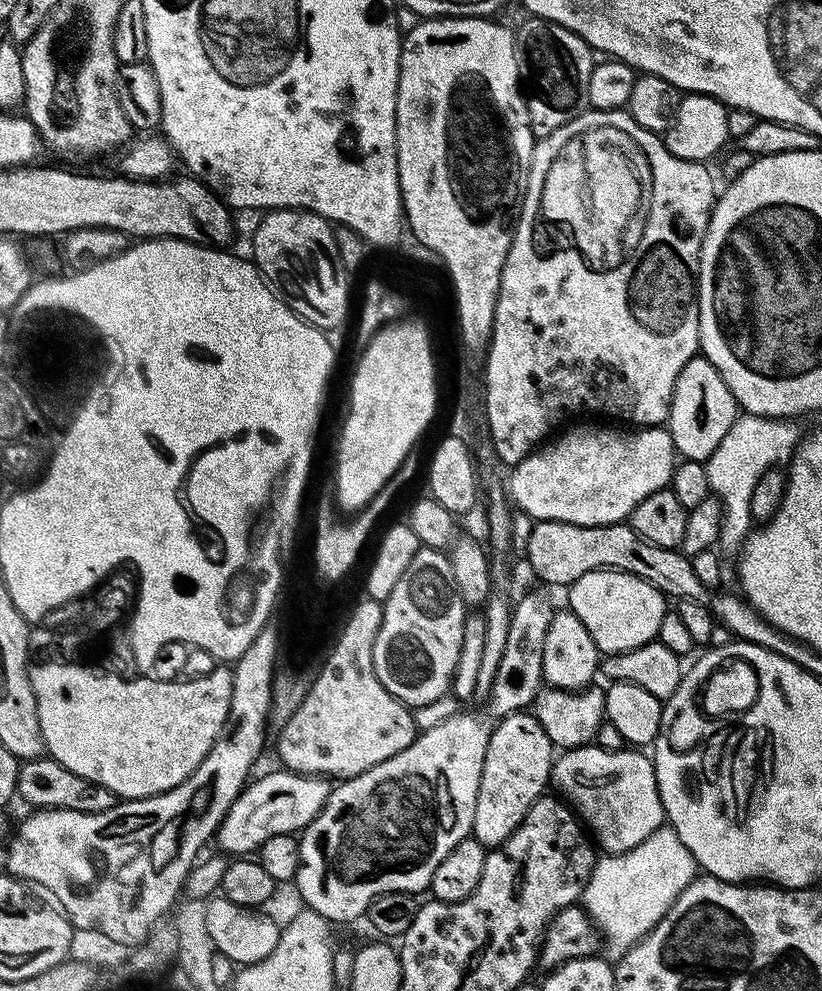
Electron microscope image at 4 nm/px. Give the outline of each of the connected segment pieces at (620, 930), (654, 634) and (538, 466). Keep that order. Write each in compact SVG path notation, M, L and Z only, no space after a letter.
M662 826L646 842L634 846L634 850L623 852L617 856L604 854L599 857L592 871L592 877L584 888L582 906L588 912L588 916L600 929L603 939L606 941L607 955L612 958L619 958L628 949L633 948L639 940L644 939L648 932L660 919L667 914L670 906L686 890L686 886L697 879L698 865L695 858L682 846L682 838L671 826Z
M599 568L590 574L582 574L582 578L575 580L567 592L567 607L580 619L582 626L586 626L601 653L629 652L643 644L653 643L660 635L666 597L650 582L634 574Z
M640 426L628 431L632 432L604 428L594 433L592 440L576 440L565 448L544 446L533 451L532 455L511 469L512 481L506 484L511 503L536 522L561 520L578 526L602 526L627 521L642 498L654 494L659 488L669 487L672 470L678 463L678 453L667 427Z

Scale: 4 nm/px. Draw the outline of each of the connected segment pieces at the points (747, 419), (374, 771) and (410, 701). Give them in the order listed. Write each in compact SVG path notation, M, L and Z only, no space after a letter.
M737 415L726 438L722 438L714 454L705 461L708 487L723 506L721 529L726 533L726 538L728 534L730 543L738 544L749 531L752 522L749 502L760 475L775 469L780 463L783 465L800 443L802 432L792 424L795 423L788 418Z
M476 712L470 713L469 716L463 716L463 714L451 716L446 718L446 722L438 722L438 726L423 729L417 735L415 742L410 746L406 746L406 750L394 754L394 758L386 758L386 762L382 762L354 778L337 783L331 789L323 810L304 827L303 832L299 833L298 836L300 865L298 866L294 887L300 891L301 898L308 903L305 905L329 922L356 920L359 916L361 919L367 913L368 907L372 905L372 899L376 896L381 896L387 892L420 894L423 888L425 891L431 885L434 870L438 870L442 858L446 858L446 854L450 854L450 850L454 850L454 846L458 846L458 842L469 839L472 823L474 822L474 806L478 802L478 786L482 778L482 766L486 758L486 748L490 742L493 727L493 721L488 721L486 717L479 716Z
M421 547L420 552L414 554L414 562L406 566L406 574L398 578L398 586L394 586L383 605L382 626L378 630L378 636L374 638L374 674L394 698L413 709L421 708L426 706L426 702L434 702L451 689L452 676L462 654L466 605L456 589L451 559L443 551Z

